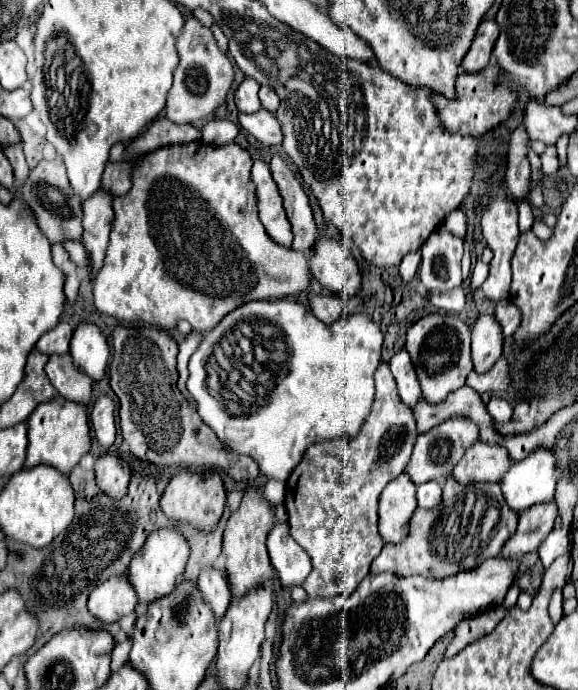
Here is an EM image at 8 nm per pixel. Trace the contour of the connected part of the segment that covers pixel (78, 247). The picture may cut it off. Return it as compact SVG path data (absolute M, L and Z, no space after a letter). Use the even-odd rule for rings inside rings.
M66 240L66 242L64 242L64 248L68 250L70 258L72 258L72 260L74 260L78 266L82 266L82 268L90 268L90 266L86 266L86 250L84 250L82 242Z

